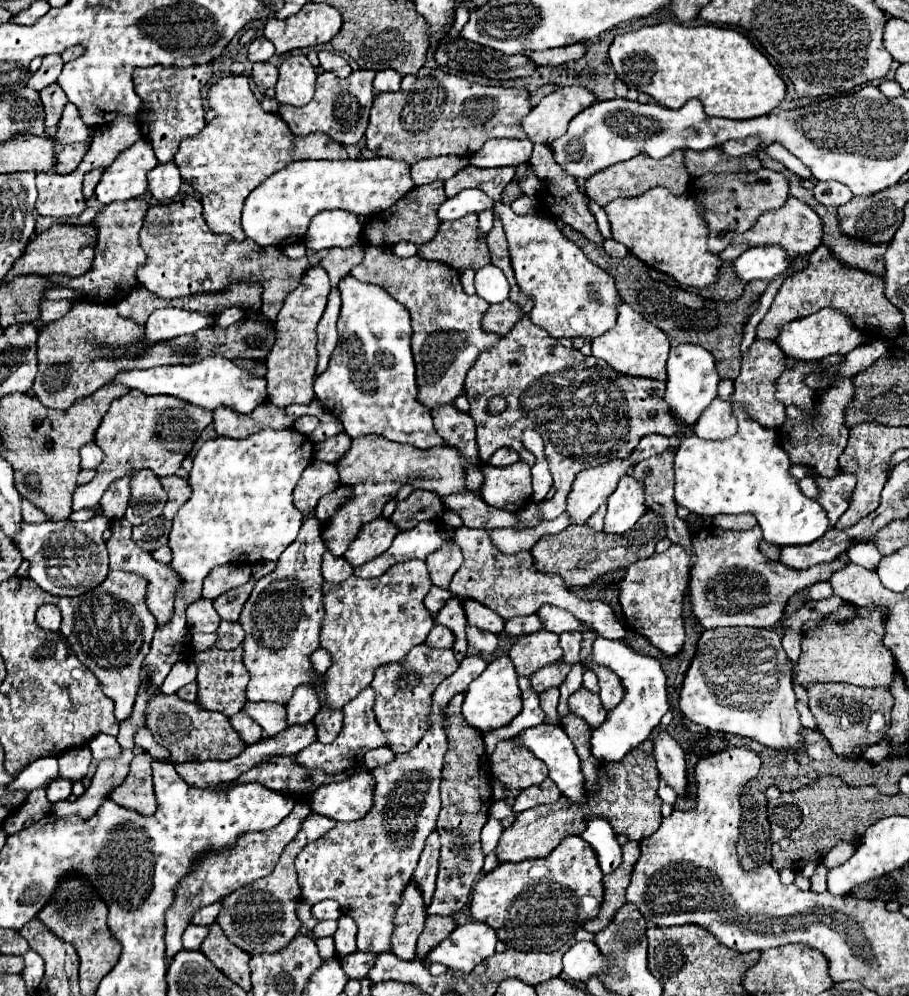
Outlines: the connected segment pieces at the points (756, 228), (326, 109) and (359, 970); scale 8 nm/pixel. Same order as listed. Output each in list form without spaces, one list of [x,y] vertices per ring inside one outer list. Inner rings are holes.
[[[787,198],[787,202],[779,208],[779,210],[771,210],[771,212],[763,212],[757,222],[743,234],[737,234],[733,238],[733,244],[747,244],[749,248],[753,246],[771,246],[771,244],[779,244],[785,248],[789,258],[795,258],[799,254],[809,254],[811,250],[815,250],[821,244],[821,218],[801,200],[797,198]]]
[[[355,70],[345,80],[335,76],[333,72],[323,72],[317,78],[317,90],[315,90],[313,100],[303,108],[281,106],[279,116],[289,124],[291,132],[297,136],[305,136],[311,132],[325,132],[333,140],[345,146],[357,144],[363,138],[369,124],[369,110],[375,96],[373,86],[371,86],[373,78],[375,78],[375,72],[371,70]]]
[[[355,952],[349,954],[341,960],[341,966],[349,979],[363,980],[367,976],[367,970],[371,968],[373,960],[377,954],[367,954],[367,952]]]

